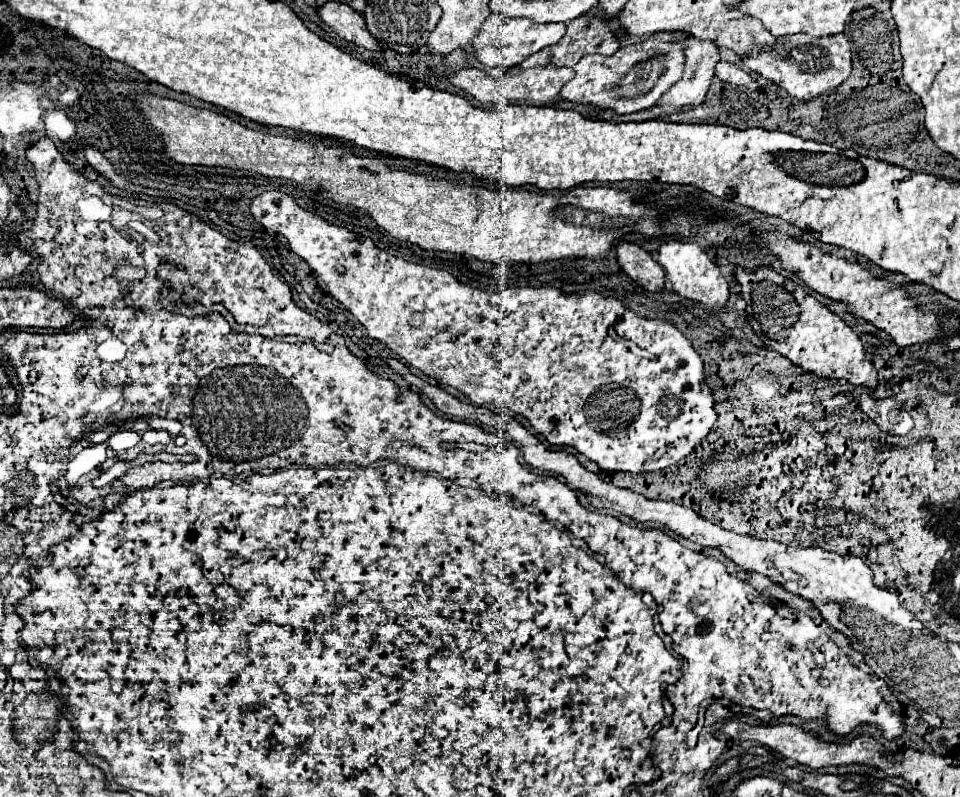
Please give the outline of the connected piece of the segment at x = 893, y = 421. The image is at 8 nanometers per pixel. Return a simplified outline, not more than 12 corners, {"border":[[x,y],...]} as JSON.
{"border":[[867,392],[861,410],[891,436],[915,426],[901,402],[875,400]]}

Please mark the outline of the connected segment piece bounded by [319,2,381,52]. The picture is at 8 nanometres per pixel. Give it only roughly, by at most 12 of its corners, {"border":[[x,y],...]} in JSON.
{"border":[[325,2],[319,16],[343,40],[373,52],[379,42],[365,18],[341,2]]}

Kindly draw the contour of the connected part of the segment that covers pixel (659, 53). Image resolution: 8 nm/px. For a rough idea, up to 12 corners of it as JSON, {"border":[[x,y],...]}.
{"border":[[657,36],[583,56],[561,98],[615,114],[651,108],[683,74]]}

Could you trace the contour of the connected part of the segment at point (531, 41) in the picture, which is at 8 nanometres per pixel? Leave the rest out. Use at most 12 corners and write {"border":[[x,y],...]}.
{"border":[[491,14],[473,38],[485,66],[511,68],[557,44],[565,24]]}

